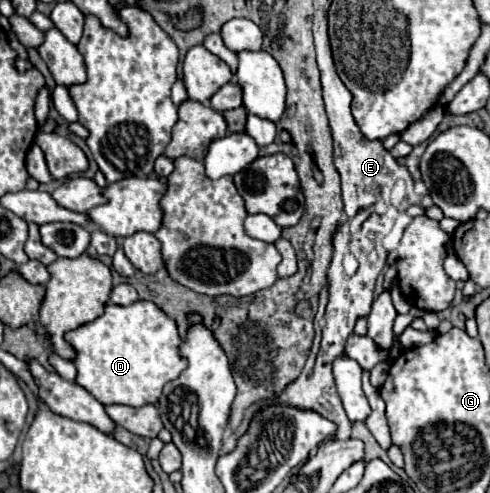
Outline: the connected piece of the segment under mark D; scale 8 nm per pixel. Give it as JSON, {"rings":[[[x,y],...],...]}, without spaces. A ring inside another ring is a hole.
{"rings":[[[136,301],[132,305],[114,305],[108,303],[104,307],[104,313],[96,317],[90,323],[80,325],[78,329],[72,329],[64,335],[64,339],[74,347],[76,351],[76,383],[84,387],[88,393],[92,393],[102,405],[130,405],[130,407],[142,407],[148,403],[156,403],[162,395],[162,387],[176,379],[180,371],[186,367],[186,361],[178,355],[178,329],[176,323],[162,313],[152,301]]]}

